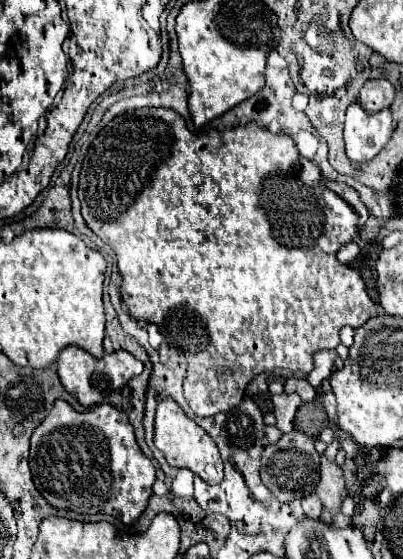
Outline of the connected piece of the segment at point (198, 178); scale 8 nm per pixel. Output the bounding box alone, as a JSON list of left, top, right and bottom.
[78,109,376,417]

